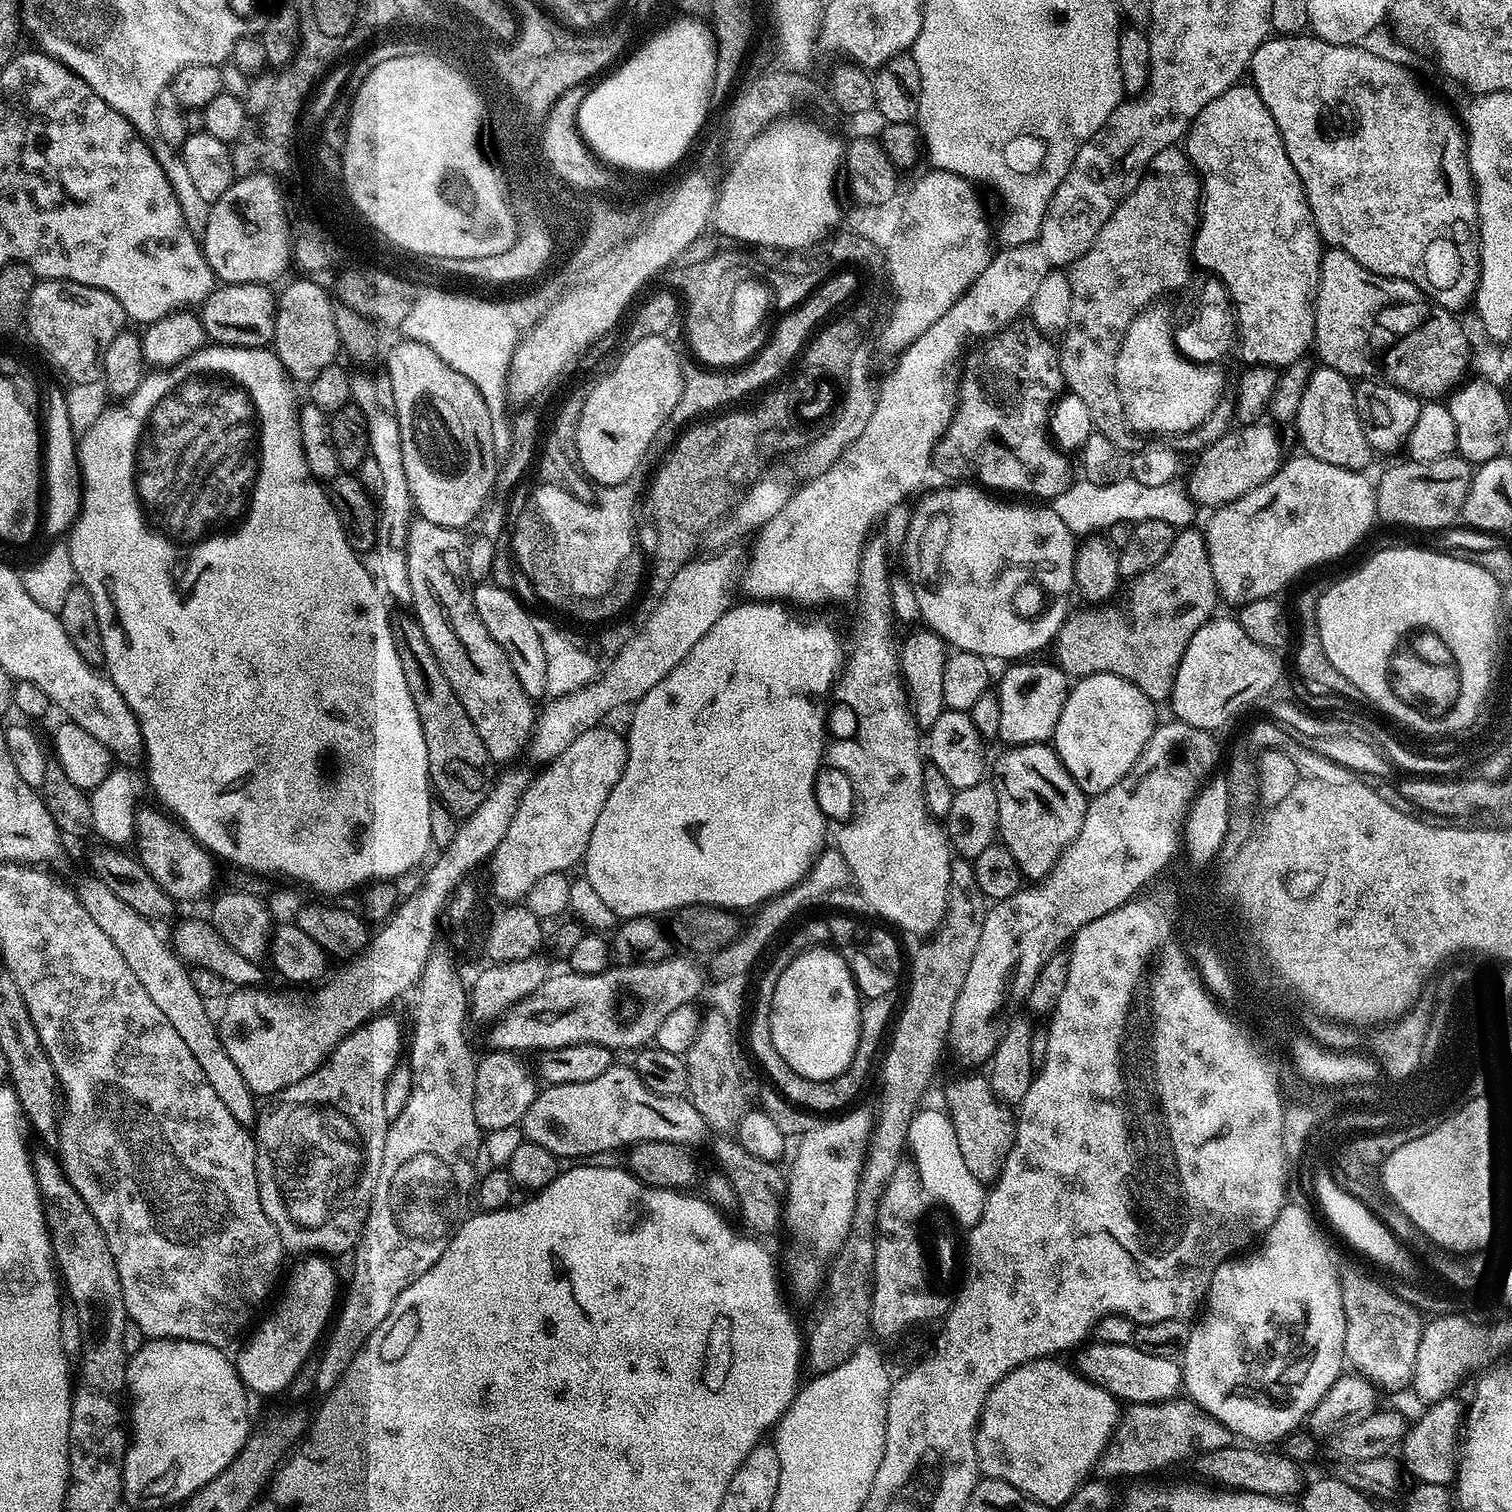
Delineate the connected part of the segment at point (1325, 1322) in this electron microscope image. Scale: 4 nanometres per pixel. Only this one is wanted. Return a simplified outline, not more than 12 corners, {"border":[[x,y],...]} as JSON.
{"border":[[1303,1204],[1223,1260],[1182,1388],[1292,1435],[1345,1371],[1341,1273]]}

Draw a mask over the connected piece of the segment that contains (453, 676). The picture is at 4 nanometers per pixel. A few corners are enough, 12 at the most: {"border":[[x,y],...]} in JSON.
{"border":[[413,519],[410,608],[458,702],[508,764],[538,712],[474,610],[468,540]]}

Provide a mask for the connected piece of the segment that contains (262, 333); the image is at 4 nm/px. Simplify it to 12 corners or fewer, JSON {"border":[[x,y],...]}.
{"border":[[224,284],[200,308],[209,341],[267,347],[276,296]]}

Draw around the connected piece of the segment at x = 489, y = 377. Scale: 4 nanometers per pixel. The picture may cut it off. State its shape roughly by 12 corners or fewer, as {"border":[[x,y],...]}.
{"border":[[437,294],[399,331],[474,382],[496,447],[511,329],[498,307]]}

